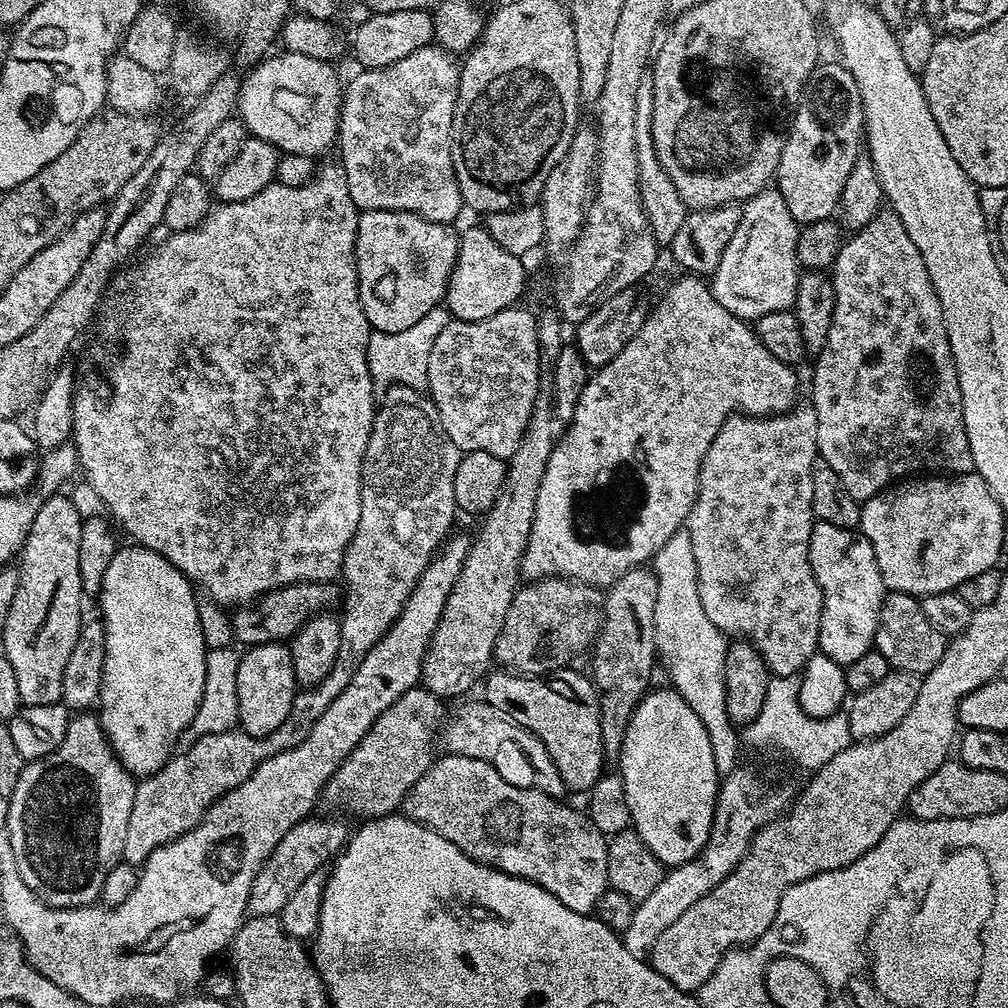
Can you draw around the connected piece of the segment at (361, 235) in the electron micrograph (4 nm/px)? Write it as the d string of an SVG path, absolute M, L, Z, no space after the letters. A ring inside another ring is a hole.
M363 210L358 218L356 235L356 273L362 310L369 325L377 332L397 332L414 326L418 318L441 307L448 295L450 274L458 258L460 232L452 224L430 222L413 212L398 210Z

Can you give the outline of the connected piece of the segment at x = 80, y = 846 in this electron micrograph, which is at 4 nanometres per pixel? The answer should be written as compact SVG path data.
M76 714L68 721L66 738L62 738L62 746L54 750L46 758L25 763L20 772L18 782L14 786L11 796L8 797L10 806L10 846L14 846L14 862L18 862L18 874L22 874L22 882L38 894L52 908L83 908L92 906L100 899L102 882L106 882L106 874L114 870L114 866L121 863L126 842L126 826L130 823L130 810L134 810L134 794L136 793L137 781L132 773L127 772L120 765L120 759L112 753L112 747L108 745L106 734L100 725L99 715Z

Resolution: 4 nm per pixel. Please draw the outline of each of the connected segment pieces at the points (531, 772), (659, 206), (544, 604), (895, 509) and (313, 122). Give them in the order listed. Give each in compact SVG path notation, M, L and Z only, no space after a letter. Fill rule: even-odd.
M483 702L464 704L453 716L451 713L450 719L443 725L442 736L443 732L444 744L448 747L445 749L451 755L478 758L492 768L499 767L500 762L497 759L500 756L500 747L509 743L527 767L527 783L531 787L546 793L547 796L560 798L565 795L566 789L558 774L558 766L554 766L546 746L542 746L542 742L530 730L518 726L518 722L514 722L514 718L510 718L510 714L505 714L495 706Z
M651 75L642 78L642 86L638 86L638 98L634 109L634 154L638 158L638 190L642 198L642 210L646 210L646 222L650 222L650 230L654 234L657 245L671 245L674 234L682 227L682 222L688 217L689 209L685 208L678 190L674 190L674 182L670 182L670 174L662 170L662 162L658 162L658 154L654 150L654 134L652 133L652 119L654 118L654 86Z
M559 576L534 580L517 587L510 610L506 610L506 622L502 622L502 630L498 634L495 663L501 669L516 674L543 677L569 667L575 656L582 655L584 651L585 655L595 645L604 621L604 598L605 593L594 584L582 584L578 580Z
M973 470L963 474L928 474L923 478L905 478L885 488L883 492L863 501L860 509L859 531L864 533L870 546L874 546L874 558L878 558L878 570L882 574L885 589L888 592L905 592L911 596L923 598L930 594L942 594L959 589L961 582L967 576L982 574L986 570L997 567L1001 563L1000 551L1004 548L1004 520L1006 520L1006 514L998 506L994 494L990 494L986 482Z
M280 50L260 61L240 81L239 119L244 121L251 135L270 142L281 153L302 154L320 158L328 147L335 145L340 130L340 106L342 103L342 80L332 69L333 65L310 58L310 54L298 54Z

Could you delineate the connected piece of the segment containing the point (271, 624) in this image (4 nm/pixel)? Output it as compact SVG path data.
M305 582L303 584L288 584L284 588L275 588L258 600L245 604L231 613L232 635L237 645L251 646L253 644L278 644L291 641L297 630L311 616L319 616L332 603L339 601L341 589L335 588L332 582Z

